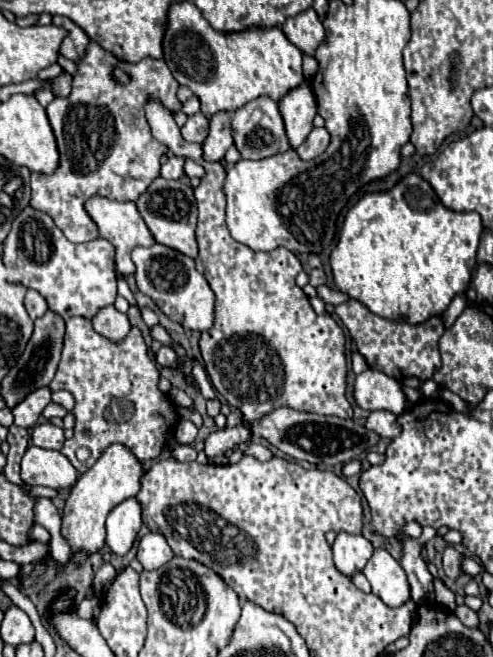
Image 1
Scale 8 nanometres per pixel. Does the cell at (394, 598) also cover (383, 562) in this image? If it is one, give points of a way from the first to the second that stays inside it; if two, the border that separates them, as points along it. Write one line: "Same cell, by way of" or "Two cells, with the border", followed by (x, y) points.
Same cell, by way of (389, 580)

